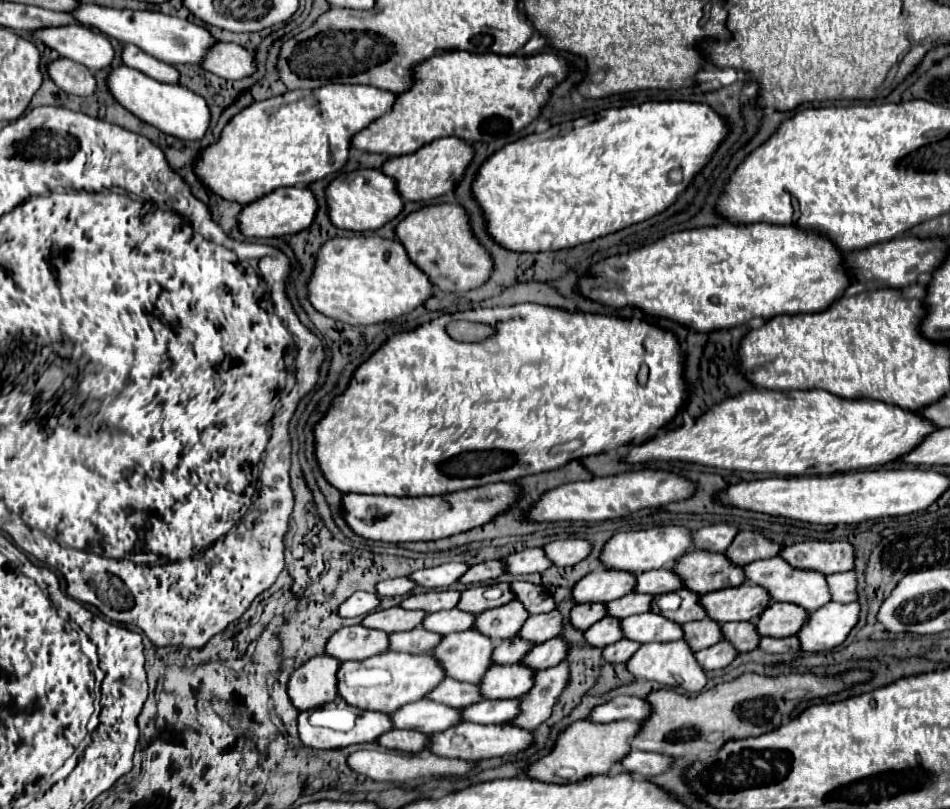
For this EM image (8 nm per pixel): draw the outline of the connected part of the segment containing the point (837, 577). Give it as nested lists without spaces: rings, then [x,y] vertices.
[[[840,572],[828,576],[828,586],[834,602],[854,602],[858,598],[858,582],[856,572]]]

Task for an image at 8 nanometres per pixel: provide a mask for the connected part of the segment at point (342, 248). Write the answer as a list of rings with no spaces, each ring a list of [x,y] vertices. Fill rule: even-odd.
[[[354,236],[332,238],[320,248],[308,290],[310,302],[318,312],[346,324],[372,326],[394,320],[400,314],[410,314],[432,298],[434,286],[430,286],[430,278],[406,258],[406,248],[398,240]]]

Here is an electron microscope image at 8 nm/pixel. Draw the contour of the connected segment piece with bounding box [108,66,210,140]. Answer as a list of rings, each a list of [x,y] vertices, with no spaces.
[[[120,66],[114,68],[108,76],[108,86],[112,96],[140,120],[146,120],[150,126],[162,130],[164,134],[182,138],[182,140],[202,140],[210,128],[210,108],[202,96],[180,86],[158,82],[140,70]]]

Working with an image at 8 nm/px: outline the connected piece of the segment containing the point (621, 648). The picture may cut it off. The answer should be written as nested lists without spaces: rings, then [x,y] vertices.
[[[626,638],[626,640],[618,640],[618,642],[610,644],[610,646],[606,646],[604,652],[602,652],[602,656],[604,656],[604,660],[610,662],[610,664],[628,662],[630,656],[634,654],[634,650],[638,650],[638,646],[640,646],[640,642],[630,642],[628,638]]]

